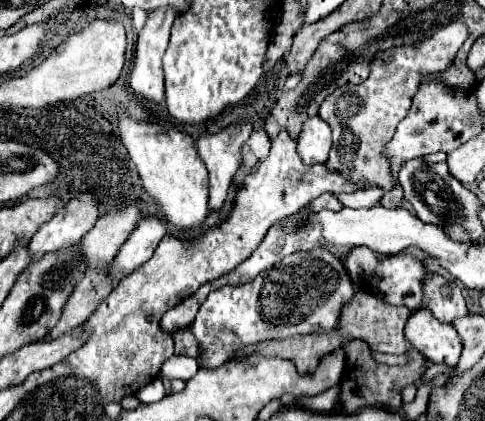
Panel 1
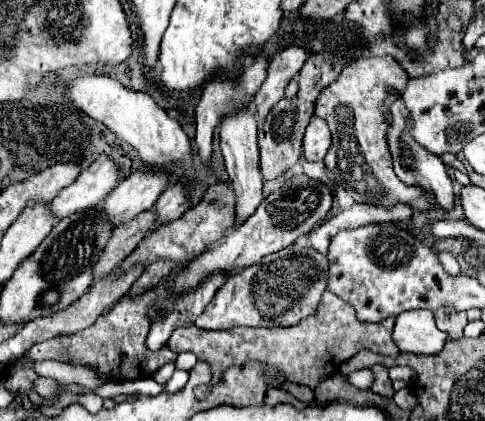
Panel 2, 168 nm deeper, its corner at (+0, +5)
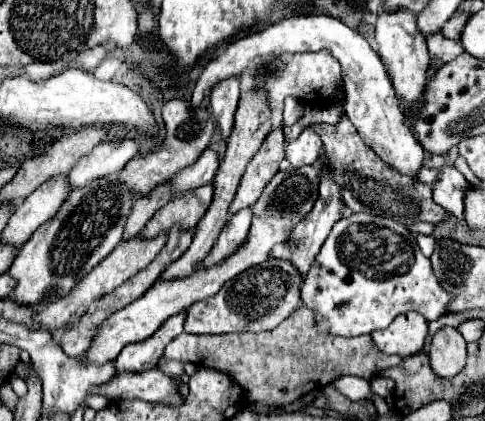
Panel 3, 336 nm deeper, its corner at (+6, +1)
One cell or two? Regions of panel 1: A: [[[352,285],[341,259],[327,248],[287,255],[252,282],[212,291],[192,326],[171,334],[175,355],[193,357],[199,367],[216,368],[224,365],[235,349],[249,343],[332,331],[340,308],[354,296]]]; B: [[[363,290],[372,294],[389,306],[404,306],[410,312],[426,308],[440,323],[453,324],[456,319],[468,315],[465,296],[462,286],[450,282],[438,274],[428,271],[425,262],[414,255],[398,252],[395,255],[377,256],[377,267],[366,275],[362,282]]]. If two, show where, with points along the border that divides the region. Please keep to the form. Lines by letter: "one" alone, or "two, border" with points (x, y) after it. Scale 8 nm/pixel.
A: two, border (190, 328), (191, 333), (200, 345), (200, 353), (197, 360)
B: two, border (429, 272), (423, 281), (422, 306)

